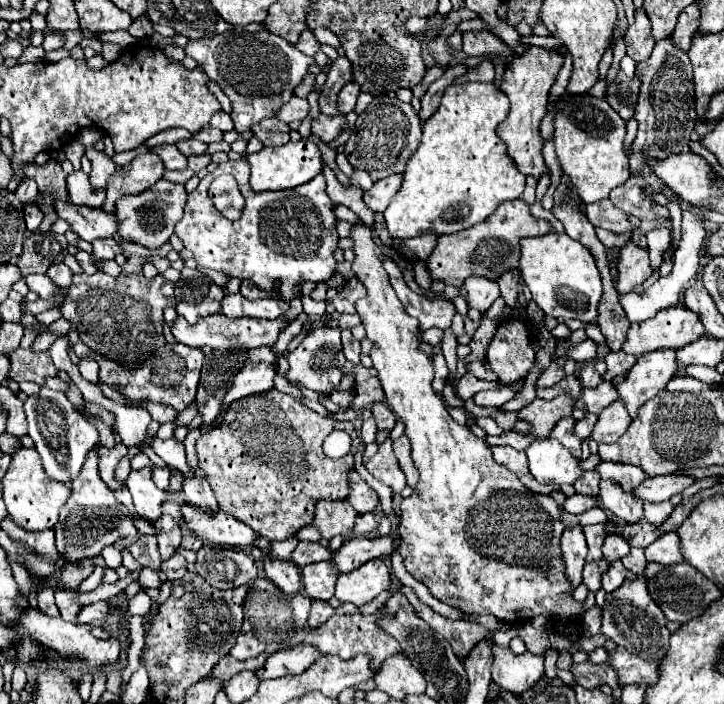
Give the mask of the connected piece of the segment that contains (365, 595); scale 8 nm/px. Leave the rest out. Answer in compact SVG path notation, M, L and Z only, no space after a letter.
M377 558L359 566L353 572L341 574L337 578L335 596L341 602L353 602L355 606L363 606L375 600L381 592L391 588L391 574L387 564Z

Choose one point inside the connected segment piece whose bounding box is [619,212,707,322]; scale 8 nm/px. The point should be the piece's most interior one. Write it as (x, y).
(667, 291)

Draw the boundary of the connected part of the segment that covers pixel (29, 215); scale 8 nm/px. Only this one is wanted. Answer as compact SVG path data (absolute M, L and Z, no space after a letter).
M25 204L25 224L27 224L27 230L37 230L41 220L43 220L43 212L35 206L35 204Z

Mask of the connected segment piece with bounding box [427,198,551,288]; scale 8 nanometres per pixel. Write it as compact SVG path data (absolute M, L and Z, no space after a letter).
M521 198L509 200L499 204L495 212L487 220L475 224L475 228L467 228L457 234L439 236L433 254L427 258L427 268L433 280L441 278L457 288L461 288L471 274L497 280L509 270L519 270L519 240L527 236L543 236L549 232L551 232L551 224L547 220L539 220L531 216L527 202L523 202Z

